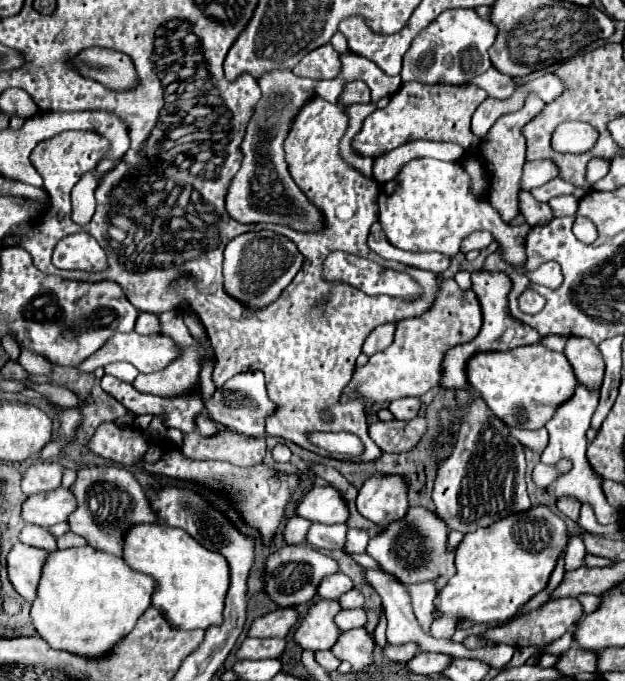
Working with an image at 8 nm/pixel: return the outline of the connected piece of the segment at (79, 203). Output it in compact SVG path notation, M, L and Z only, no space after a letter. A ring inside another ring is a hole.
M85 172L71 192L71 220L75 224L87 224L95 212L95 186L101 174Z

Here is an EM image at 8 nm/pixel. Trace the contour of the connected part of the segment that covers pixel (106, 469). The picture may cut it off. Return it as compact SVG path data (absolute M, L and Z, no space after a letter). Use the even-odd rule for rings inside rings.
M95 466L83 468L77 472L77 480L71 486L71 492L77 500L75 512L69 516L69 528L73 534L79 534L95 550L121 556L121 538L127 528L143 522L155 522L157 516L147 504L145 490L135 480L135 476L121 466Z

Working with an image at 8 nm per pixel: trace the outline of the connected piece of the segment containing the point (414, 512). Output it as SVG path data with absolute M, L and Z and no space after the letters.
M409 508L403 520L389 524L381 534L369 540L367 554L377 560L385 572L397 576L405 584L437 580L437 588L443 588L455 574L453 552L447 552L447 532L447 526L431 510Z

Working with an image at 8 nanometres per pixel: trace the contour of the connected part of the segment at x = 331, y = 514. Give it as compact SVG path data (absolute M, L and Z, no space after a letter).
M315 486L299 502L297 516L321 524L339 524L349 518L349 510L335 488Z

